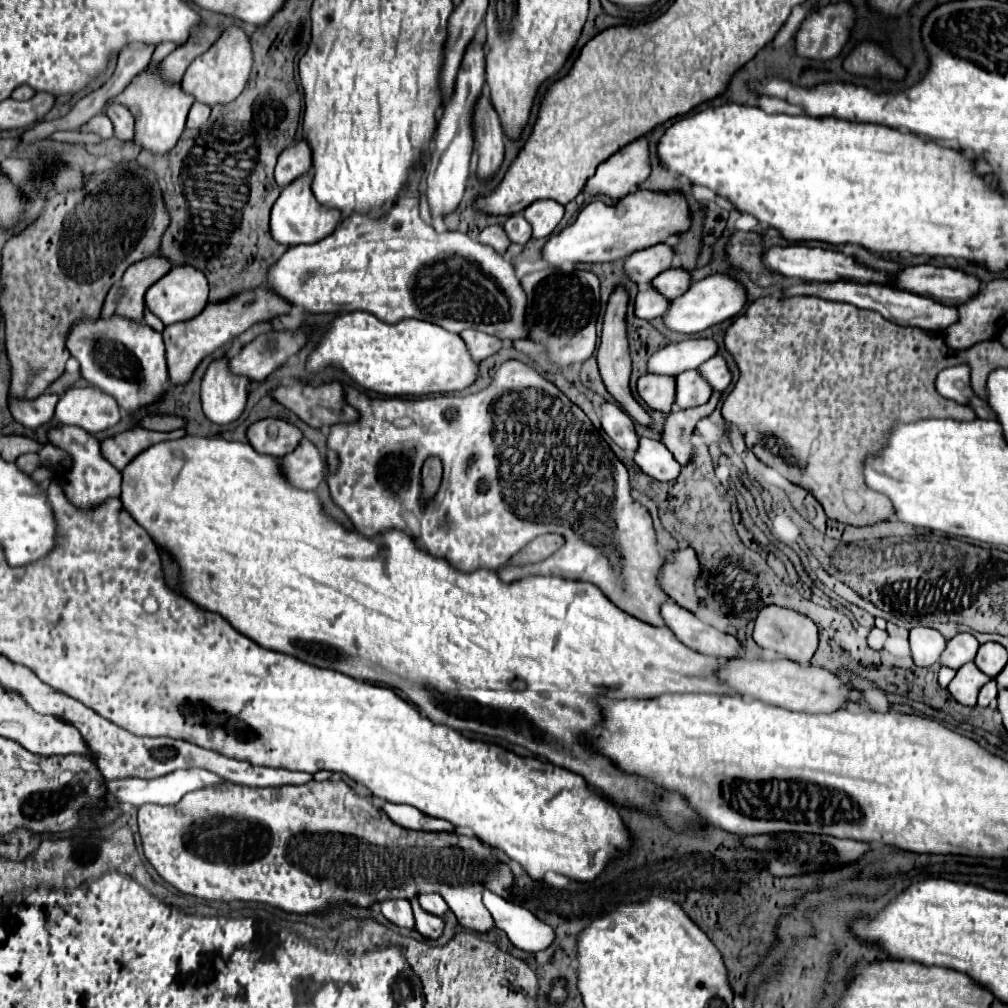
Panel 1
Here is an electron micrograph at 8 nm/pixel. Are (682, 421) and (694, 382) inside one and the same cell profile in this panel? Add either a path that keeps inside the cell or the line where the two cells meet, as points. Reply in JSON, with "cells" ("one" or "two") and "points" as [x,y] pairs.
{"cells":"two","points":[[676,409],[686,410],[694,407],[699,407],[700,405],[704,405],[704,403],[707,403],[710,400],[710,397],[713,395],[713,392]]}

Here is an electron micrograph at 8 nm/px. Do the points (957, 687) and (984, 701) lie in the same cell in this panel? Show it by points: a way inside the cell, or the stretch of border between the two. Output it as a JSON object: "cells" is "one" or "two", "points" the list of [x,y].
{"cells":"two","points":[[977,704],[977,698],[980,689],[982,689],[982,687],[986,683],[988,683],[988,681],[990,681],[990,678]]}

